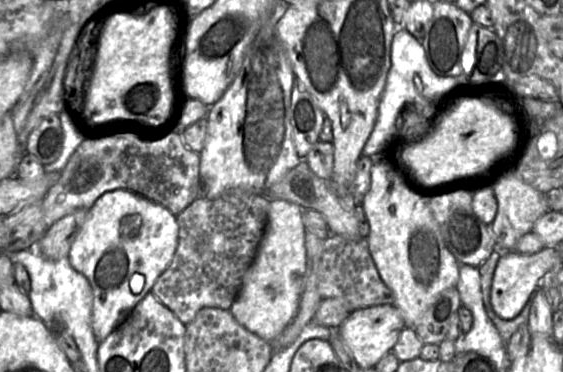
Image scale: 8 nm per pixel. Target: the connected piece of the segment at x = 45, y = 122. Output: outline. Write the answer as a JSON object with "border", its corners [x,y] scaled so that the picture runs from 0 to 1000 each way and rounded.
{"border":[[[103,309],[78,317],[53,358],[44,414],[60,419],[76,446],[98,435],[110,406],[112,355]]]}

